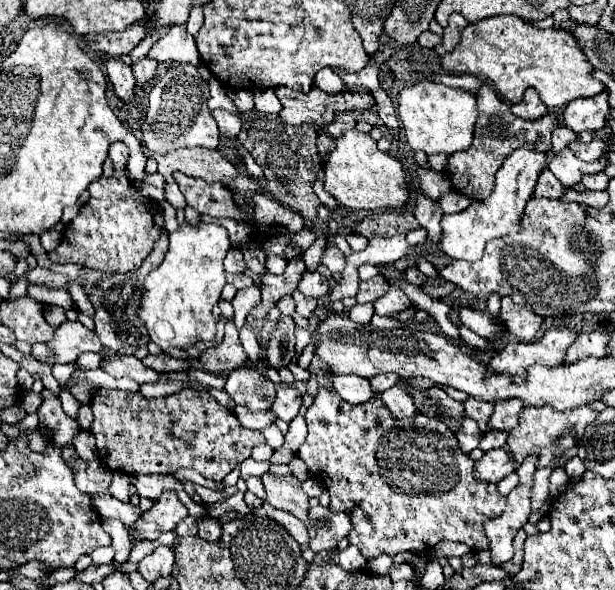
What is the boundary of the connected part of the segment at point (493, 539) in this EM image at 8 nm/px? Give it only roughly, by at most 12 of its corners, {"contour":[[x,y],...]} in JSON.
{"contour":[[538,456],[516,470],[520,484],[506,510],[484,522],[496,566],[512,558],[512,540],[528,522]]}

